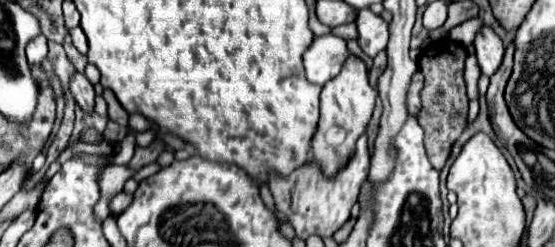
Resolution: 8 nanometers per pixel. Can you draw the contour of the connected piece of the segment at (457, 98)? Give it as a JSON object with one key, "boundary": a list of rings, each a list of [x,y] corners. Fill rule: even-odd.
{"boundary":[[[439,39],[433,41],[423,55],[419,57],[419,69],[425,75],[425,87],[421,91],[421,101],[423,101],[423,109],[419,113],[419,125],[425,131],[425,149],[429,155],[431,165],[441,171],[453,143],[457,141],[457,137],[465,131],[467,127],[467,105],[469,99],[465,95],[465,81],[463,81],[463,65],[467,59],[467,51],[463,45],[451,41],[451,39]],[[443,89],[443,99],[437,101],[435,95],[437,91]]]}

